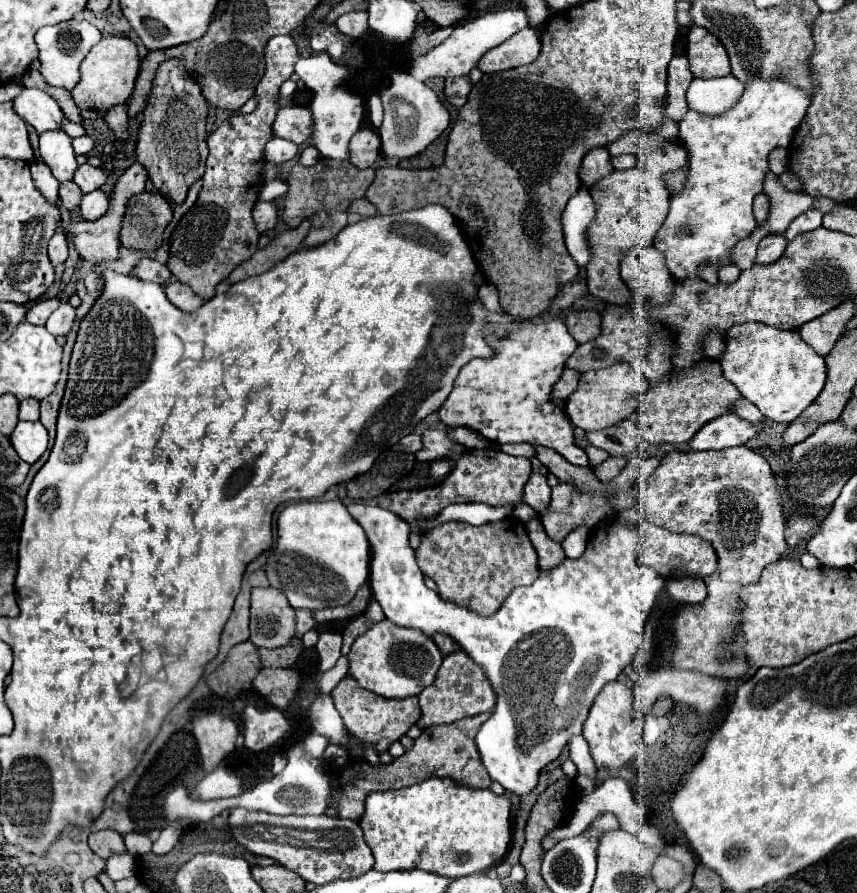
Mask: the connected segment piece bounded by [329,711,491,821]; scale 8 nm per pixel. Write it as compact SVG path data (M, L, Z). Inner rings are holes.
M491 711L475 715L475 717L467 717L467 719L449 723L449 725L427 727L427 729L423 729L421 737L415 739L415 745L411 751L405 751L403 757L399 757L393 763L383 765L383 767L373 767L371 763L359 765L359 763L349 761L349 765L345 763L345 775L341 775L341 767L333 765L333 769L329 773L331 785L333 785L333 795L331 795L329 805L339 809L339 817L359 821L365 811L365 797L373 791L401 789L401 787L421 783L429 777L449 777L467 787L487 789L491 785L491 777L479 759L475 735L477 735L481 723L485 723L485 719L489 719L489 715L491 715ZM359 771L361 771L361 775L359 775Z

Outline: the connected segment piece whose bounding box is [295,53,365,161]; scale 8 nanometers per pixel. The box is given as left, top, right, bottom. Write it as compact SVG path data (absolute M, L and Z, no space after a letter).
M321 53L321 55L311 55L311 57L301 57L295 65L295 73L315 93L313 103L311 103L315 131L313 131L309 143L315 145L323 157L347 161L349 159L349 139L359 129L361 119L363 119L363 111L365 111L363 99L347 89L347 81L351 77L351 71L347 67L335 65L325 53Z

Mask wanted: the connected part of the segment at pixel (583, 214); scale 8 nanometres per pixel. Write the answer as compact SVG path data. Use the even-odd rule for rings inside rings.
M581 187L575 197L569 199L563 215L563 237L565 245L571 253L571 257L577 261L579 267L585 267L589 263L589 247L587 247L587 227L595 217L595 207L589 191Z

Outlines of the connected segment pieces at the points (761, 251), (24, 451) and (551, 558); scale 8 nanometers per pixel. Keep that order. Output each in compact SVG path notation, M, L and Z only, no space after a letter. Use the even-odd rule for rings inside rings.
M767 235L761 239L759 247L757 247L757 257L755 257L755 263L757 265L771 265L775 263L783 251L787 247L787 241L783 235Z
M19 421L11 435L11 445L15 447L15 451L25 463L33 465L47 451L49 445L47 429L39 421L35 423Z
M537 517L527 523L527 531L529 531L531 543L533 543L533 547L535 547L537 555L539 555L538 565L541 569L549 571L549 569L557 567L561 561L565 561L565 553L561 549L561 543L553 541L545 533L545 529L543 529L543 525L541 525L541 521Z

